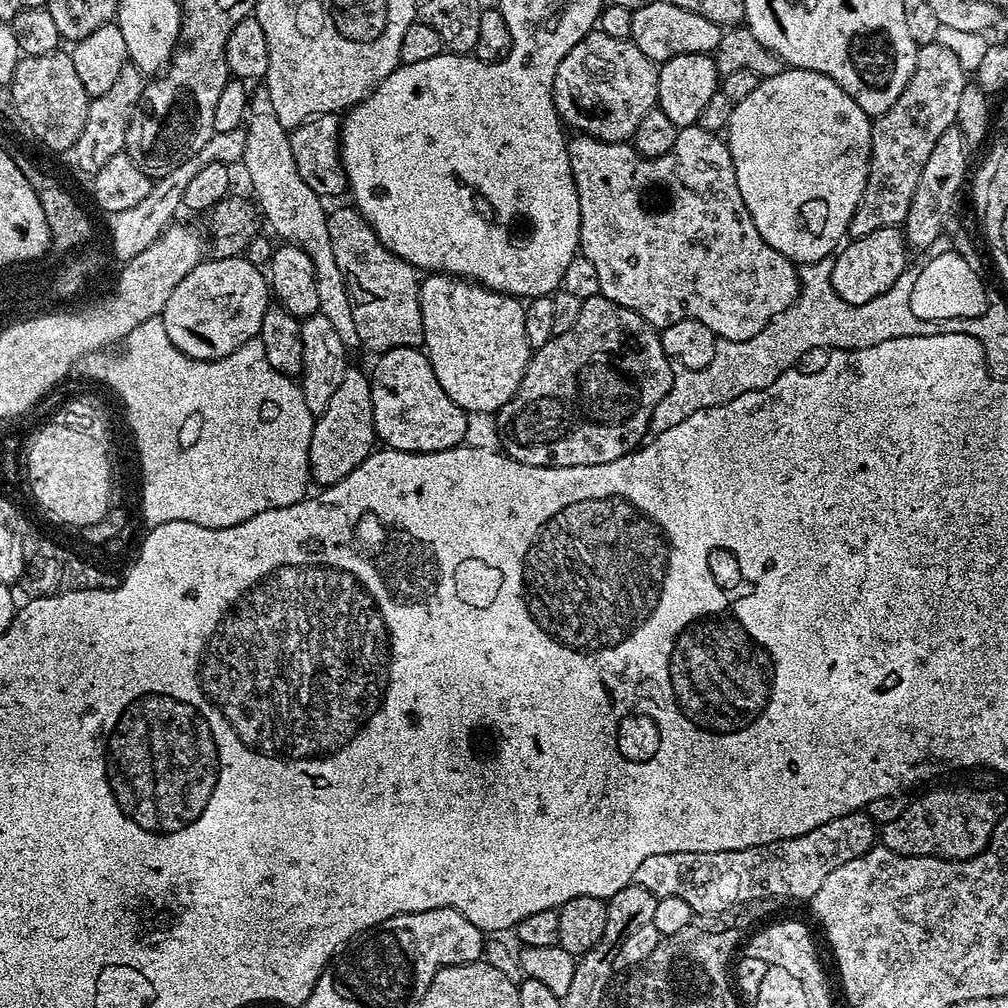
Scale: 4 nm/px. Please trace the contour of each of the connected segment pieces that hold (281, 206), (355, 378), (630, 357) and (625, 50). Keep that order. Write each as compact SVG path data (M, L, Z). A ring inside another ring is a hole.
M260 86L257 92L251 93L248 102L248 117L244 128L246 144L242 167L248 171L248 180L252 183L251 195L262 213L263 219L277 232L279 238L285 244L297 244L306 254L310 254L310 262L314 262L314 279L318 289L318 306L321 314L331 322L338 338L342 338L344 347L349 350L361 347L358 338L358 329L354 327L354 310L350 302L350 294L346 282L342 278L342 270L338 270L338 262L334 259L334 246L330 238L330 226L328 225L329 209L324 208L325 201L310 186L306 186L302 174L298 174L298 166L294 166L294 153L290 150L289 129L278 122L278 114L274 114L274 106L270 103L270 94L267 87Z
M349 366L342 377L342 386L338 386L326 410L315 417L310 438L310 458L308 474L311 483L327 486L342 482L350 470L358 470L362 462L377 447L378 437L374 426L374 402L372 401L372 381L367 371Z
M602 295L586 298L582 300L582 310L578 313L578 319L574 321L574 326L570 326L570 330L566 330L566 334L558 334L552 336L548 342L541 348L535 349L532 353L531 360L526 366L526 374L522 374L522 382L518 386L518 390L514 394L514 398L510 398L510 402L506 402L506 406L502 406L500 411L495 413L496 425L500 427L500 438L502 441L502 448L507 455L511 456L513 460L529 464L530 466L546 466L547 468L565 468L566 466L602 466L606 462L614 462L618 458L622 458L626 454L635 452L637 448L645 443L646 437L649 435L648 423L654 414L654 406L658 406L658 402L662 402L662 398L666 398L666 394L672 385L672 366L673 363L668 359L667 354L662 350L662 342L660 341L660 332L648 324L638 314L634 314L634 310L626 310L626 306L618 306L618 302L610 302L610 298Z
M599 30L588 32L582 42L578 42L578 46L574 46L562 62L558 62L558 70L554 74L552 97L560 123L569 129L572 127L571 131L581 136L593 136L615 144L631 141L634 130L638 130L638 122L642 122L645 114L650 114L650 110L657 107L659 77L657 65L646 58L646 54L642 54L631 39L610 38L610 34L602 34Z

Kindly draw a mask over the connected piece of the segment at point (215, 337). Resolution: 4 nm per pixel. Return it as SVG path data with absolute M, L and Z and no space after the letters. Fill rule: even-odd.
M244 256L213 260L205 258L200 261L178 286L174 286L174 294L166 301L162 319L166 326L166 334L170 342L178 350L185 352L195 360L217 360L242 346L246 342L257 339L262 326L262 318L270 307L270 289L263 271L260 272Z

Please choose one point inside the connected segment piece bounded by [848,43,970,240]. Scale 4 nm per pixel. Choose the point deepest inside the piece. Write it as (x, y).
(903, 137)

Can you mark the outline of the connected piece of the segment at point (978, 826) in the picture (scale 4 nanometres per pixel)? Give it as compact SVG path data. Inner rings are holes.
M936 788L917 800L909 799L902 814L883 825L883 847L903 856L937 856L943 860L969 860L988 845L994 826L1006 815L996 792L988 788Z

